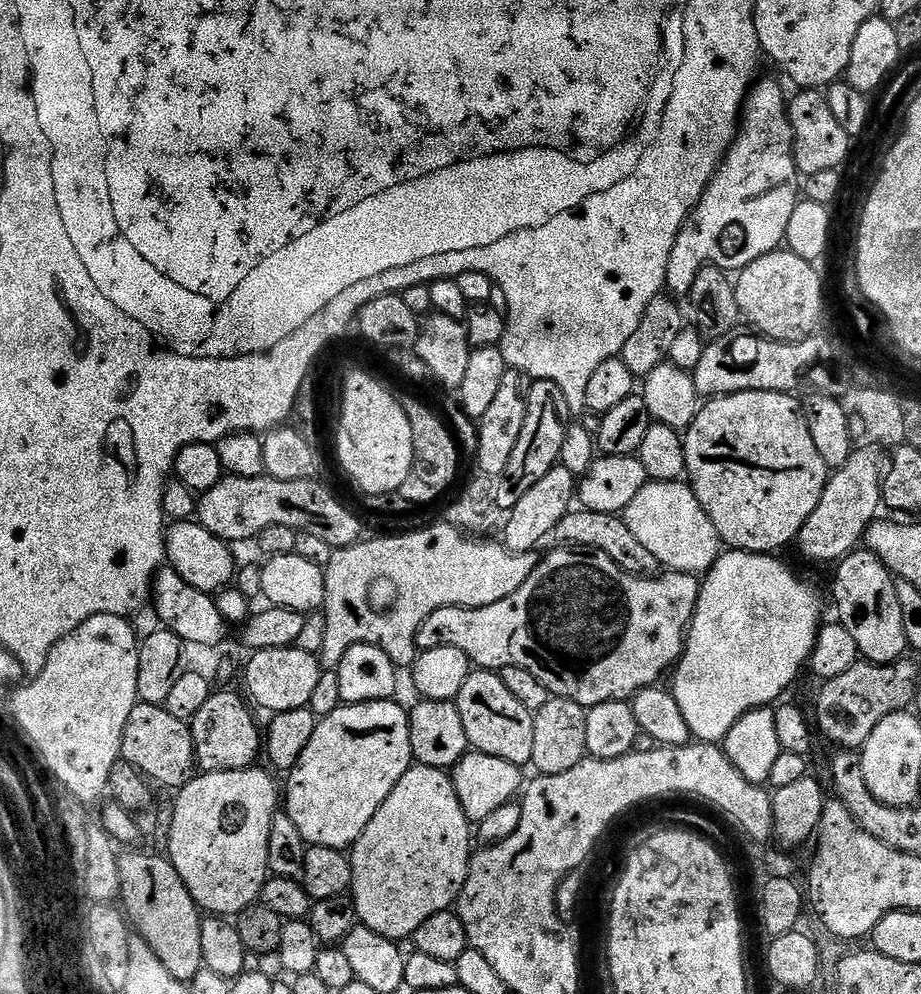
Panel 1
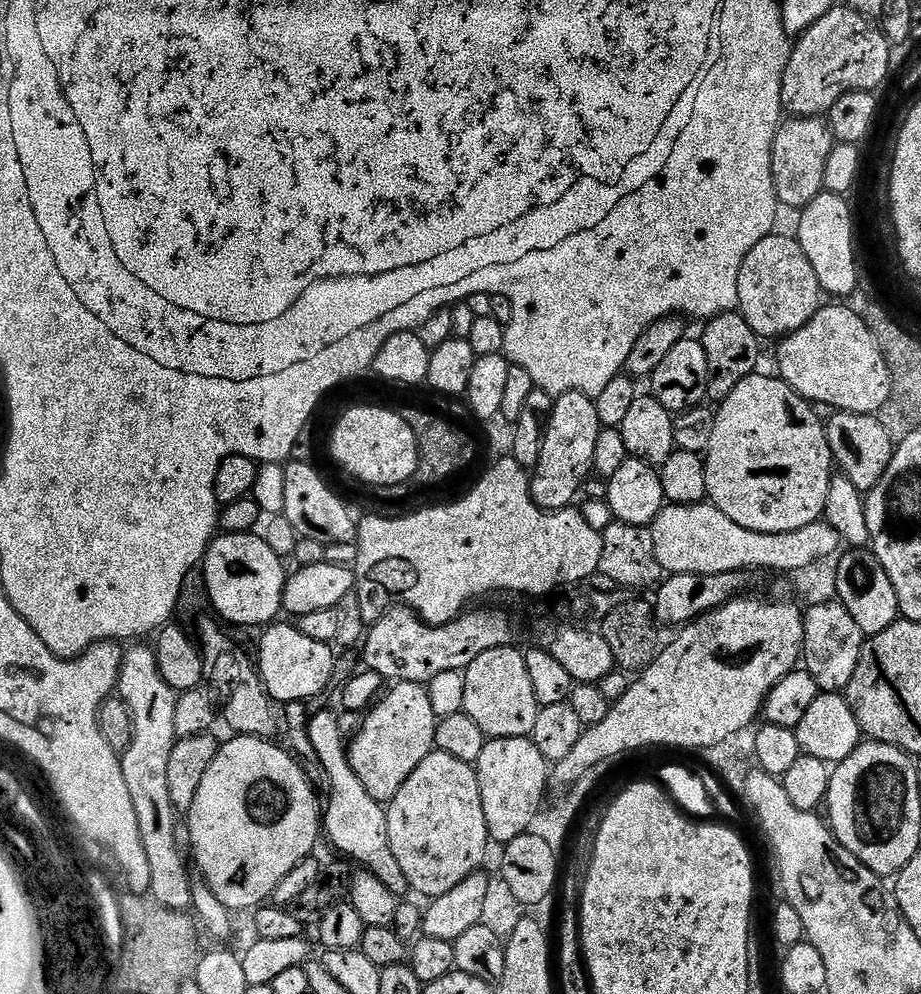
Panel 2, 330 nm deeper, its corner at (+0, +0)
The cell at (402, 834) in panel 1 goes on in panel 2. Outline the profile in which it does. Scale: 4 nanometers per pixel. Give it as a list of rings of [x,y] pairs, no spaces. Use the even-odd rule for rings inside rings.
[[[439,750],[432,751],[429,756],[422,758],[422,766],[418,766],[418,770],[414,770],[414,774],[410,774],[410,778],[406,778],[406,786],[402,786],[402,790],[398,790],[398,794],[394,794],[394,798],[388,801],[386,811],[388,813],[390,850],[394,850],[394,858],[398,858],[398,866],[402,866],[402,874],[406,874],[406,882],[413,893],[416,891],[420,896],[435,898],[454,890],[454,886],[458,886],[458,882],[462,882],[462,878],[470,878],[470,874],[481,871],[484,855],[490,845],[486,814],[482,814],[482,790],[478,790],[475,767],[462,762],[462,758],[454,758],[453,755]]]

